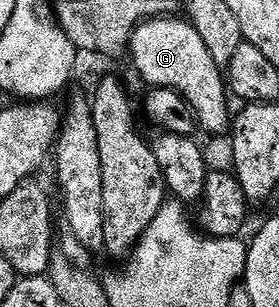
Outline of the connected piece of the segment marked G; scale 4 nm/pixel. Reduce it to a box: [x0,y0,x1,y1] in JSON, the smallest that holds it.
[133,18,231,134]

